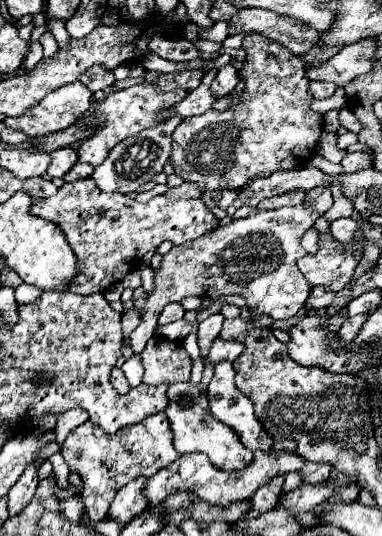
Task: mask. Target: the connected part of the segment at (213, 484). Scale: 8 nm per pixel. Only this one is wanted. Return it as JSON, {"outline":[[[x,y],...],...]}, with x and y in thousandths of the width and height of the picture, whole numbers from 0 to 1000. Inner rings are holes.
{"outline":[[[673,840],[657,866],[647,866],[636,877],[594,881],[594,877],[579,877],[579,873],[558,869],[547,862],[542,847],[500,843],[500,847],[479,847],[474,858],[458,858],[448,869],[437,869],[437,873],[416,877],[406,888],[395,888],[380,903],[380,922],[385,922],[390,940],[416,940],[416,937],[432,933],[437,922],[484,910],[484,914],[505,914],[516,925],[526,925],[526,933],[537,933],[547,940],[594,948],[599,940],[610,940],[620,933],[647,933],[652,925],[662,925],[662,918],[678,907],[699,903],[715,888],[736,888],[736,884],[751,884],[762,877],[788,877],[798,862],[804,858],[793,851],[757,847],[757,843],[715,843],[715,840],[688,843],[688,840]]]}

